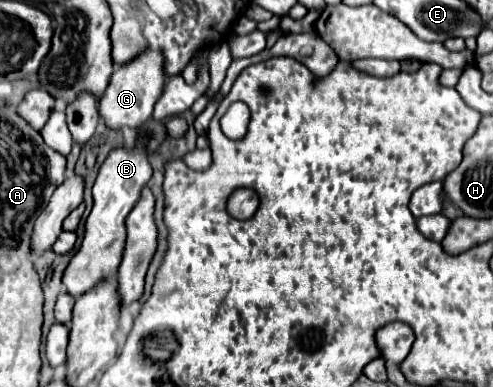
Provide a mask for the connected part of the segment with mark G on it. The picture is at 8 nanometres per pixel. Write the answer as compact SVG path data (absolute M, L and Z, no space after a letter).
M150 47L146 49L146 53L134 57L134 61L114 67L110 85L106 87L106 93L102 95L98 105L98 111L110 129L120 129L124 125L140 129L152 117L152 109L160 99L166 83L166 71L162 69L162 61L162 51Z

